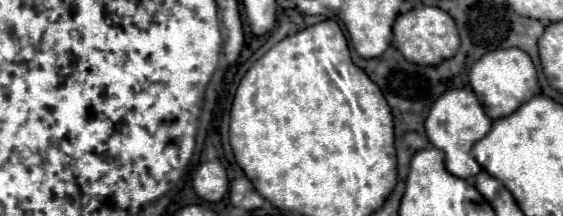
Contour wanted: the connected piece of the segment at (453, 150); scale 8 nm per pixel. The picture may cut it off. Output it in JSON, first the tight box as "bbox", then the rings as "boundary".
{"bbox":[425,87,491,179],"boundary":[[[471,87],[463,89],[447,89],[429,109],[429,115],[425,119],[425,131],[429,141],[439,147],[445,153],[447,159],[447,171],[451,171],[455,177],[461,179],[473,179],[481,167],[471,155],[471,147],[475,141],[483,139],[487,131],[491,129],[491,119],[485,115],[479,99],[475,99],[475,93]]]}

